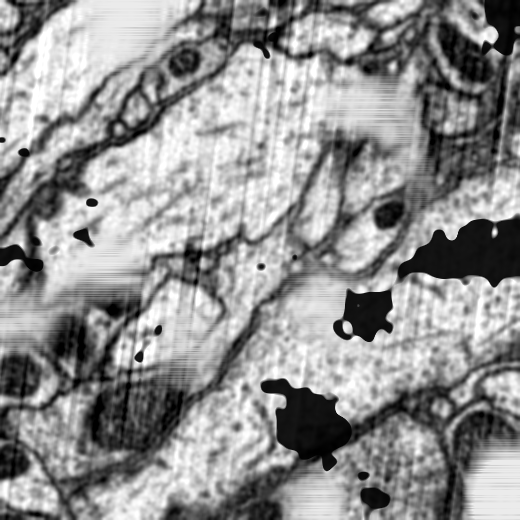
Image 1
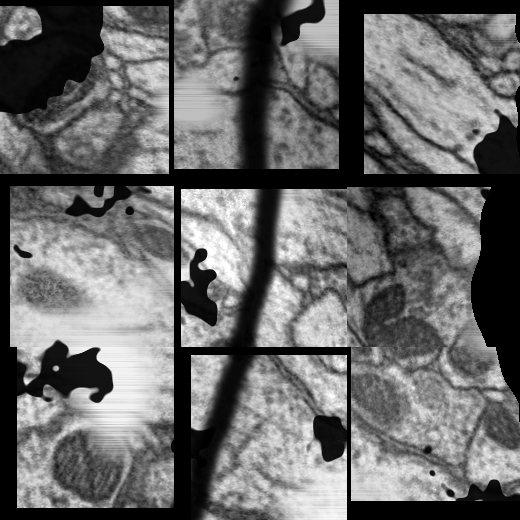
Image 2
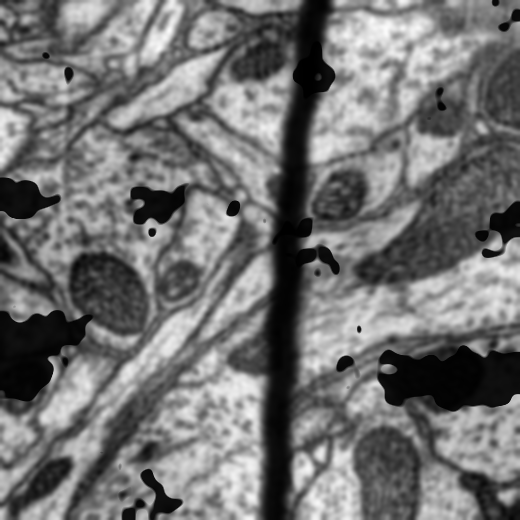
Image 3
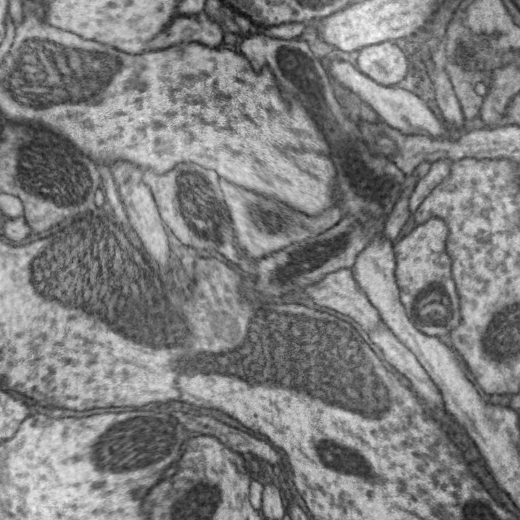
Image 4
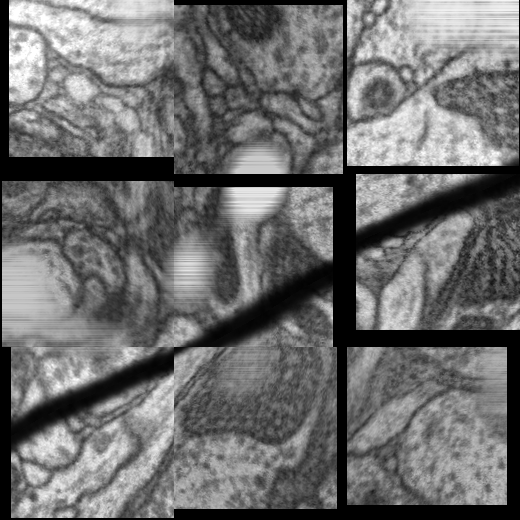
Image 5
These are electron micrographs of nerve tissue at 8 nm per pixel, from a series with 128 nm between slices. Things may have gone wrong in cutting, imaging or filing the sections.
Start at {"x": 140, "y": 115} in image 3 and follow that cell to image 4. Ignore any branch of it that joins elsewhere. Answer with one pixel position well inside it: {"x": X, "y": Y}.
{"x": 405, "y": 112}

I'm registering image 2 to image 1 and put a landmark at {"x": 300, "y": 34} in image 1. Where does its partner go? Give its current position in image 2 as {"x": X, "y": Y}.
{"x": 233, "y": 67}

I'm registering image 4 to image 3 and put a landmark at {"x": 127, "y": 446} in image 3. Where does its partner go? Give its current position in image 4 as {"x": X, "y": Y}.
{"x": 500, "y": 503}

